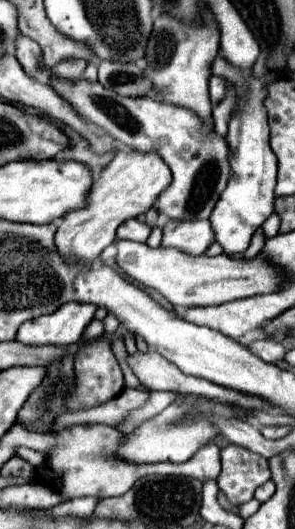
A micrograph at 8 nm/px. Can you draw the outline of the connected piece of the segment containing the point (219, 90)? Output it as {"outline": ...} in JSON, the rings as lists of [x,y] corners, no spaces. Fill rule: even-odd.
{"outline":[[[210,77],[210,99],[212,103],[218,103],[226,93],[226,81],[222,77]]]}

